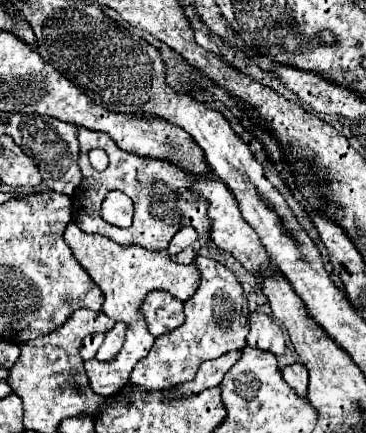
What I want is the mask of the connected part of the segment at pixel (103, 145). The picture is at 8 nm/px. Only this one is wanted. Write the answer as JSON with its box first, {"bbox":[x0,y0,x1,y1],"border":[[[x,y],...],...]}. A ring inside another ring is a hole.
{"bbox":[73,129,209,265],"border":[[[79,129],[79,167],[83,173],[81,185],[73,193],[73,219],[79,223],[79,227],[87,233],[97,233],[113,239],[121,245],[141,245],[145,249],[165,249],[171,241],[171,237],[185,225],[191,225],[197,229],[197,241],[189,245],[189,251],[181,251],[173,255],[171,259],[175,263],[191,265],[199,249],[209,241],[209,219],[207,219],[207,203],[193,195],[189,191],[189,175],[181,171],[179,167],[165,163],[163,159],[153,157],[139,157],[135,153],[125,153],[115,145],[115,141],[109,135],[103,135],[101,131],[87,131]],[[91,149],[103,149],[109,155],[109,167],[105,171],[95,171],[89,163],[89,151]],[[111,191],[123,191],[133,201],[137,201],[137,213],[133,217],[133,225],[129,229],[119,229],[111,223],[107,223],[99,215],[99,207],[105,199],[105,195]]]}

